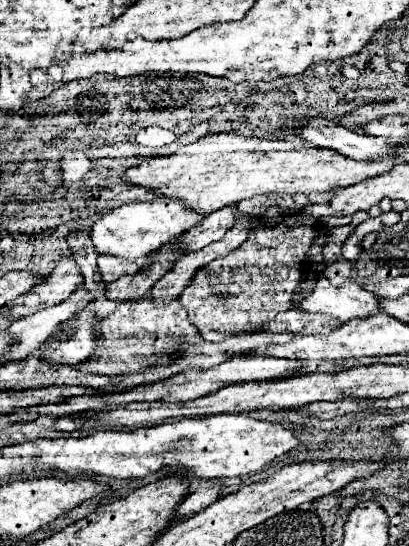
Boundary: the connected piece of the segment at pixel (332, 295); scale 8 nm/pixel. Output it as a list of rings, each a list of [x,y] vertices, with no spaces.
[[[324,276],[318,278],[316,288],[300,302],[300,310],[332,314],[338,322],[350,322],[356,318],[368,318],[382,312],[380,298],[364,290],[356,282],[346,282],[344,286],[332,286]]]

